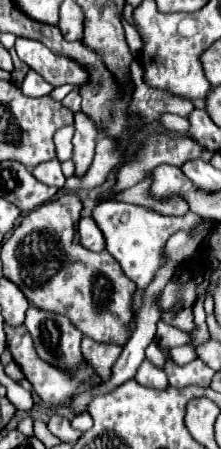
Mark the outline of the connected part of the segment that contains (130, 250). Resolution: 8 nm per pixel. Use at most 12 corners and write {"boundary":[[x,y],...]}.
{"boundary":[[100,200],[92,220],[106,250],[142,290],[162,246],[200,216],[164,216]]}

